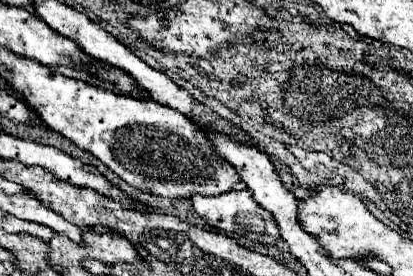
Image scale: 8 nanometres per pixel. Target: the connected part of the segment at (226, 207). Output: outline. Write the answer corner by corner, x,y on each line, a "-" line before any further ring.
242,189
242,191
230,191
230,193
224,193
224,195
218,195
218,197
202,197
202,195
196,195
192,197
192,205
194,205
194,211
212,227
216,227
218,231
226,233
226,235
234,235
234,237
246,237
246,239
252,239
256,243
262,243
266,247
270,245
278,245
280,247
280,255
282,255
282,235
280,235
280,229
278,229
278,223
274,219
274,215
270,211
266,211
262,205
258,205
254,201
254,195
252,191
248,189

